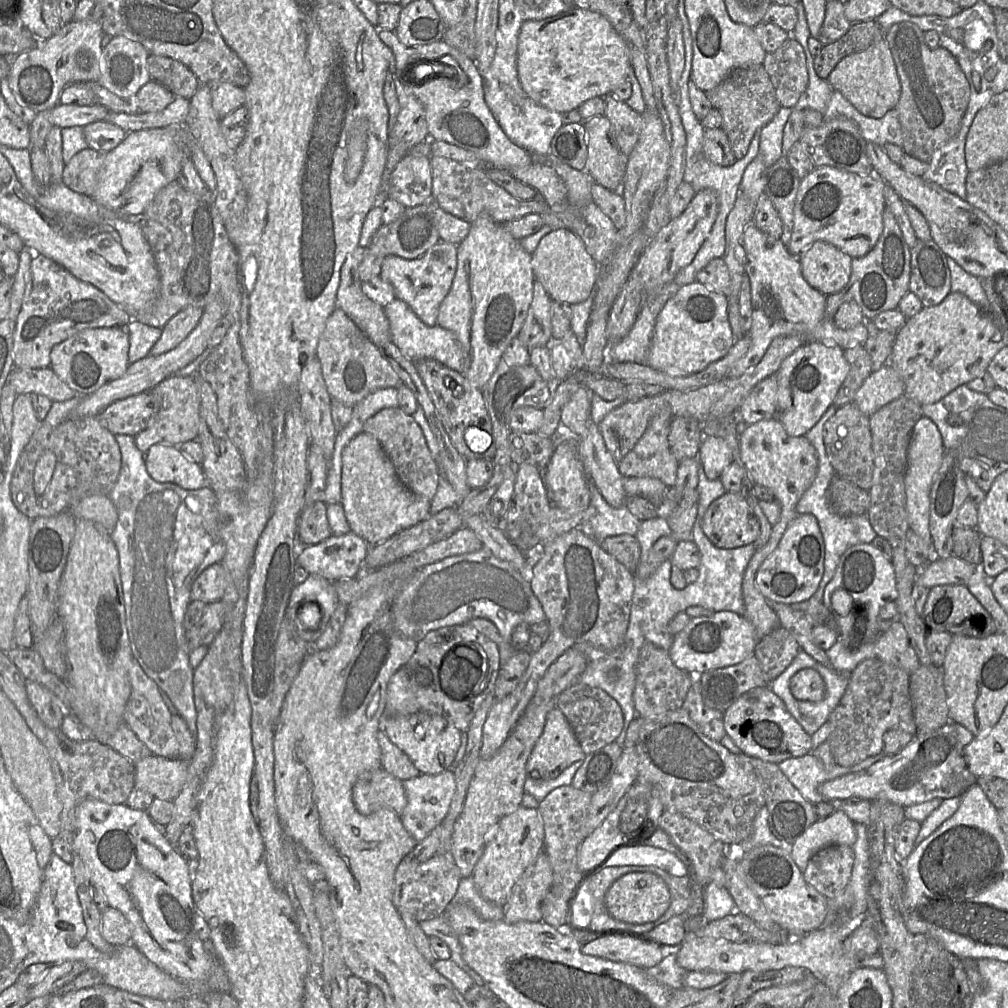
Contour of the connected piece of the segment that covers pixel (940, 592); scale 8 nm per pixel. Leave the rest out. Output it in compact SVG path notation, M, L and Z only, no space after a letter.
M947 584L930 588L922 618L929 630L946 631L953 636L982 639L998 632L994 619L967 585Z

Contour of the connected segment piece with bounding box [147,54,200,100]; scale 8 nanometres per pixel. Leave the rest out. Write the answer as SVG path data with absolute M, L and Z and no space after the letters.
M149 54L147 69L152 80L167 87L174 95L188 100L200 85L197 77L186 65L166 56Z

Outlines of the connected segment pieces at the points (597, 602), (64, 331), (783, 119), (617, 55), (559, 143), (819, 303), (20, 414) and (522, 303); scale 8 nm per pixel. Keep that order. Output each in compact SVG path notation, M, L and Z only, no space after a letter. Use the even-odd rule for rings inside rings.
M572 529L546 543L532 561L529 579L532 591L544 610L549 634L542 647L531 654L529 666L518 686L505 698L496 701L489 710L483 726L480 759L490 758L505 742L533 698L539 681L559 656L578 643L590 643L605 650L613 650L623 642L628 627L635 589L634 574L608 554L600 543L589 535L588 530Z
M35 252L31 261L31 282L28 283L13 335L13 357L21 368L50 368L52 348L75 331L85 328L122 328L132 320L95 286L76 278L51 258Z
M781 107L774 118L760 130L759 154L768 168L784 156L783 130L793 108Z
M573 7L543 20L527 20L520 29L517 70L526 94L559 113L578 109L594 97L606 97L628 78L627 47L602 15Z
M564 124L554 135L550 151L571 167L586 169L588 153L584 124Z
M753 222L749 223L742 236L746 254L745 274L750 279L752 326L749 331L751 346L728 371L726 378L743 375L756 366L765 355L771 342L780 336L795 335L804 342L822 342L836 345L844 351L865 345L869 331L865 323L850 328L838 328L833 319L826 316L826 296L810 286L802 275L797 257L790 254L780 239L775 239L761 231Z
M19 394L13 405L11 442L8 451L9 461L16 463L14 471L21 453L29 443L39 424L40 420L35 412L30 396L27 394Z
M489 217L470 223L465 239L457 245L457 269L452 286L440 304L437 324L451 331L464 352L464 374L469 382L482 389L495 372L510 342L518 336L533 299L535 273L532 254L528 253L505 228Z

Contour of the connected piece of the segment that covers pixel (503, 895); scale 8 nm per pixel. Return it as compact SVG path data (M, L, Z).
M520 806L514 812L502 817L492 830L484 853L472 873L474 884L480 895L504 907L515 883L543 852L544 837L544 823L538 809Z

